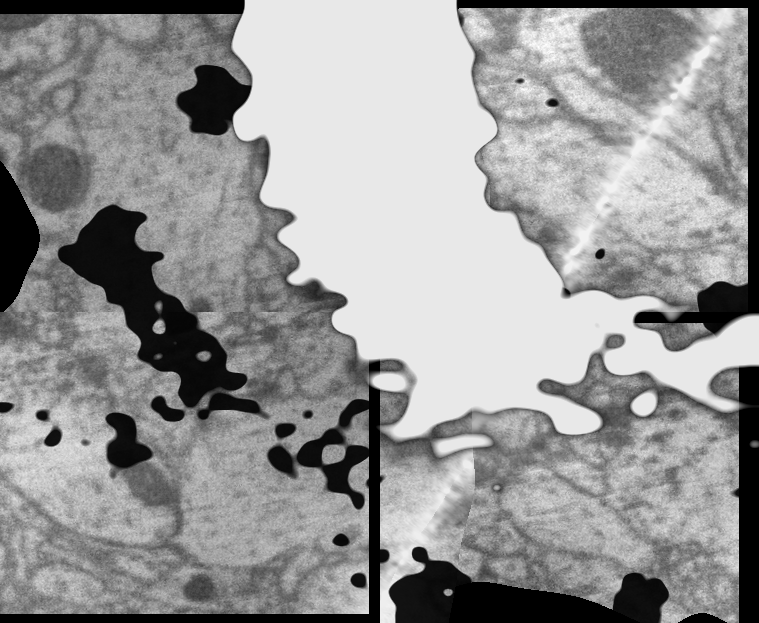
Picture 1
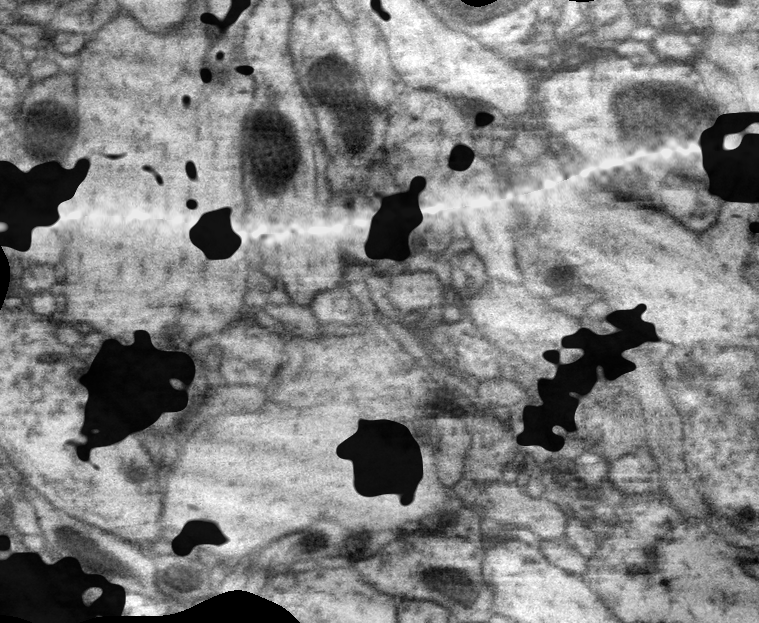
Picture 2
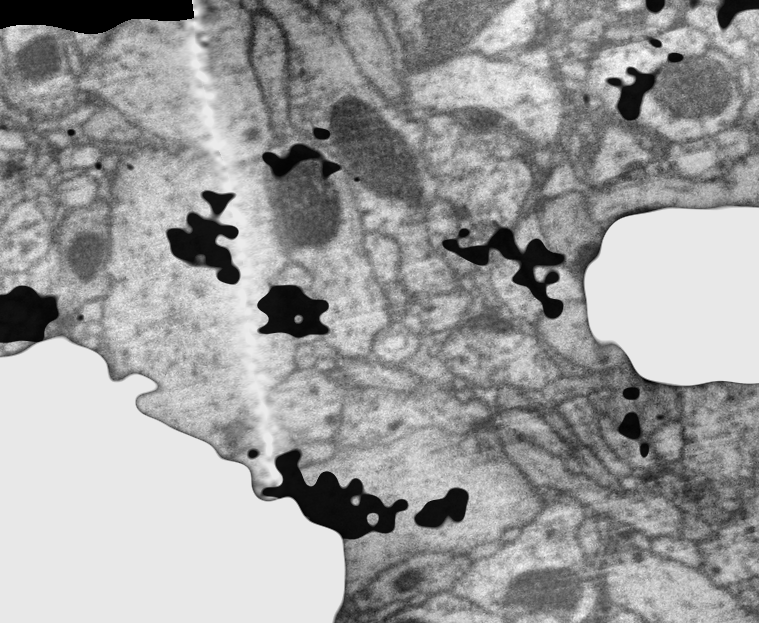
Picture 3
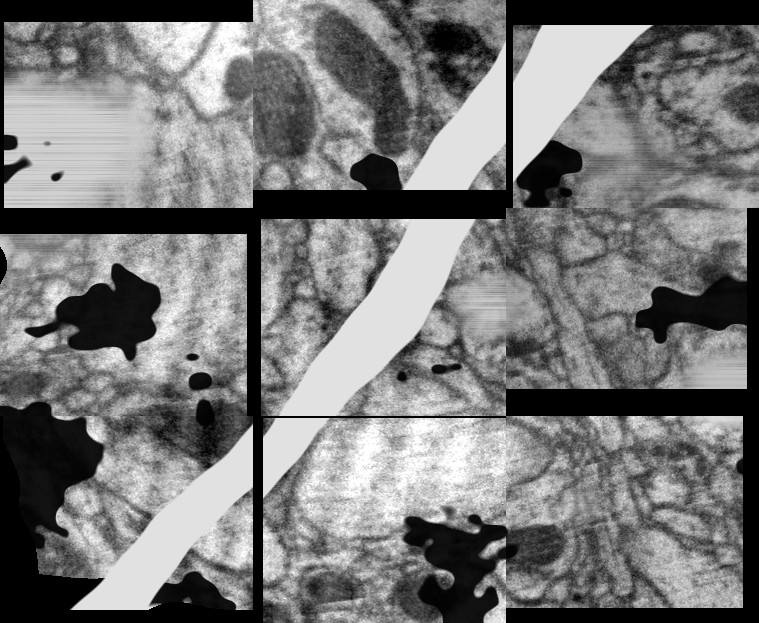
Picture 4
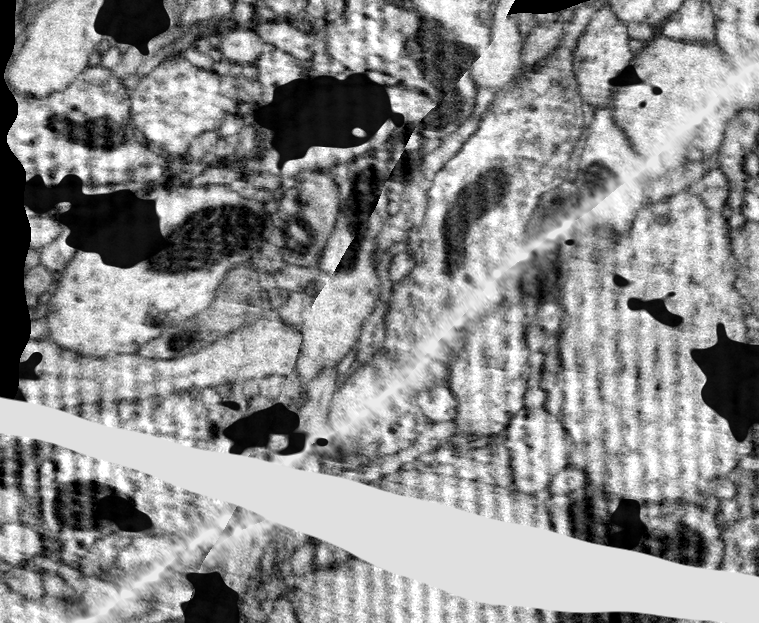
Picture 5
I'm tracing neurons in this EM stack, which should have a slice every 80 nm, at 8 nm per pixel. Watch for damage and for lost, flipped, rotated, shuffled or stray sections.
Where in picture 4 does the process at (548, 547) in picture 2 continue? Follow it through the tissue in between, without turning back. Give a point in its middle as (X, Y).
(689, 525)

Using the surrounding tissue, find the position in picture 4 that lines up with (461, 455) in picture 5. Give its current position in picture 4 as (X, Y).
(422, 389)

